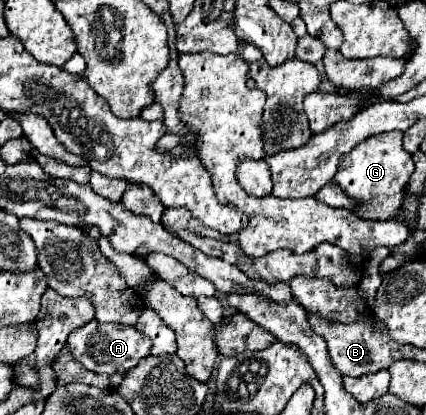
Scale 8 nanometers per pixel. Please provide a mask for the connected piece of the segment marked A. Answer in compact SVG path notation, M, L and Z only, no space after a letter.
M96 319L74 329L74 333L70 333L66 347L70 351L70 355L88 371L94 373L106 373L106 375L114 375L114 373L126 373L128 369L132 369L142 357L150 355L150 339L136 331L134 327L126 327L126 325L118 325L118 323L98 323Z

